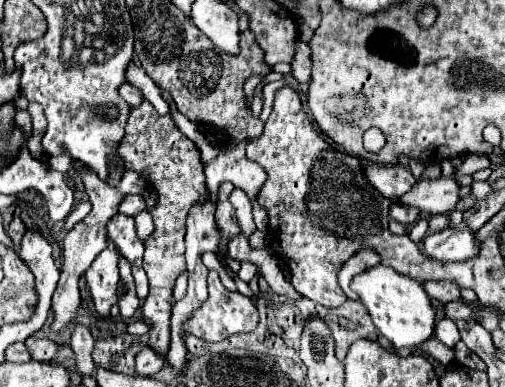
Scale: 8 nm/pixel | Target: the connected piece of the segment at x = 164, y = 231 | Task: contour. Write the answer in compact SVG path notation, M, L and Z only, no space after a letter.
M142 98L140 106L130 106L130 114L125 126L125 135L120 142L118 154L126 169L140 172L144 176L148 190L156 192L154 208L148 208L154 220L154 232L144 240L144 270L150 282L150 294L142 304L142 316L150 324L148 346L156 352L166 354L170 342L170 310L172 310L172 290L180 274L186 272L184 264L184 234L188 208L192 204L204 204L208 200L204 164L200 160L200 150L186 138L174 124L170 116L160 116L154 106Z

